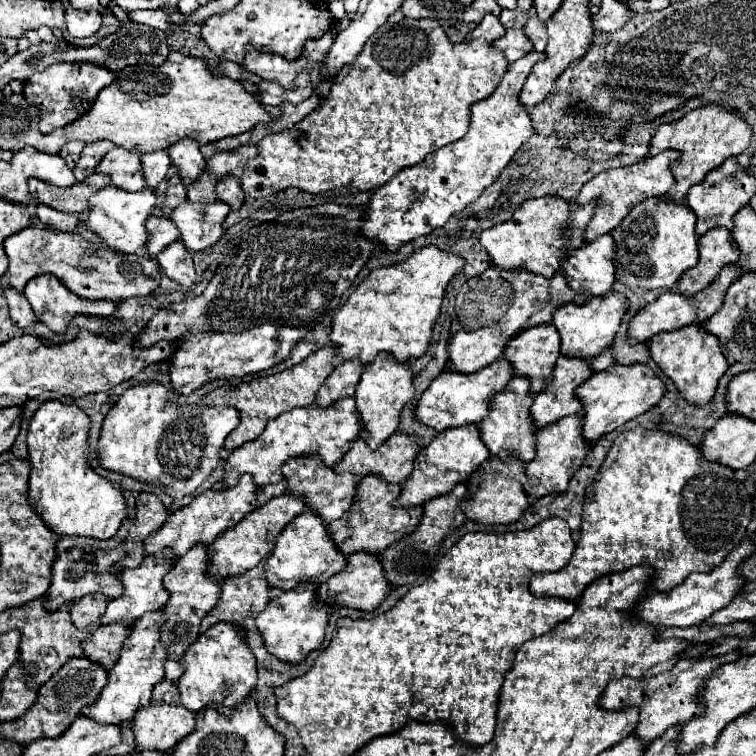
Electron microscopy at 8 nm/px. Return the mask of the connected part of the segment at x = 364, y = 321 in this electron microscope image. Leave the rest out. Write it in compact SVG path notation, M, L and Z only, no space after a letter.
M424 246L396 266L372 270L332 318L330 338L344 360L358 358L368 364L378 352L390 352L398 362L422 356L430 346L444 290L462 266L462 256L440 250L438 246Z

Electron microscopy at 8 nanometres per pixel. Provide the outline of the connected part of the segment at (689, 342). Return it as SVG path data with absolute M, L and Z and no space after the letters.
M690 324L676 332L656 334L648 340L648 346L654 362L666 372L668 378L674 380L674 384L688 402L706 404L712 400L722 374L728 370L728 360L724 358L720 342L718 338L714 338L714 334L702 330L700 324Z

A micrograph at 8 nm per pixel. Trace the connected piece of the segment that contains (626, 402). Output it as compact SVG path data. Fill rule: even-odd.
M614 364L602 372L592 374L580 388L578 398L584 406L584 438L588 442L596 442L602 434L608 434L628 420L644 414L646 410L654 408L666 394L664 382L652 372L648 364Z

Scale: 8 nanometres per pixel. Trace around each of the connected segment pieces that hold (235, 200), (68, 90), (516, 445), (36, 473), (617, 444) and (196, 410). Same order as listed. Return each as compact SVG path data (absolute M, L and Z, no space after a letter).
M230 174L218 182L216 192L218 192L218 200L230 204L232 210L240 210L244 200L246 200L246 194L240 186L240 180L236 176L230 176Z
M58 64L50 66L44 72L38 72L30 76L24 82L24 94L26 98L34 100L34 104L42 112L40 130L52 132L52 128L66 126L68 122L74 122L74 118L82 116L90 108L90 102L94 102L98 90L104 86L110 86L110 82L116 78L116 74L110 74L110 70L100 70L100 66L86 66L86 64Z
M514 376L506 388L502 392L498 392L498 396L492 398L490 406L488 406L488 416L478 424L480 432L482 432L482 440L486 444L486 448L494 454L494 456L502 456L506 458L506 450L518 454L524 462L532 462L532 458L536 456L536 432L538 426L532 420L530 414L530 406L534 402L534 394L530 394L530 378L528 376Z
M46 400L38 408L28 430L28 460L32 464L28 500L58 534L106 540L112 538L128 518L128 504L122 486L100 476L90 466L88 432L90 418L74 404Z
M642 426L632 428L614 440L596 480L586 488L582 538L576 544L572 560L560 572L534 574L530 580L530 592L536 596L578 600L586 586L598 576L624 572L642 564L656 570L656 578L650 584L652 590L670 590L672 586L678 586L678 582L684 582L684 578L692 572L710 572L720 566L746 536L752 514L752 496L746 492L744 484L736 480L734 470L718 462L704 460L702 450L678 434L646 430Z
M160 382L128 388L106 414L98 456L104 468L160 486L168 496L192 494L218 466L226 436L238 426L240 412L232 406L180 406L168 400Z

